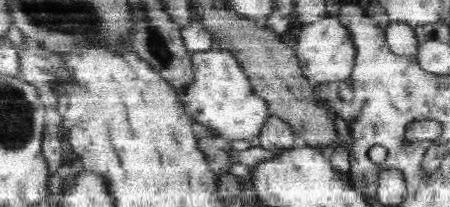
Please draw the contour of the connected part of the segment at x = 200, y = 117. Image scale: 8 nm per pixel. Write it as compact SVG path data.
M218 47L193 53L191 59L195 72L195 81L187 88L185 96L187 96L188 106L193 118L197 122L213 128L215 132L218 132L223 138L229 138L229 140L250 141L253 138L258 138L261 135L262 127L273 114L269 111L269 105L265 99L254 94L250 77L247 76L242 65L228 51Z

